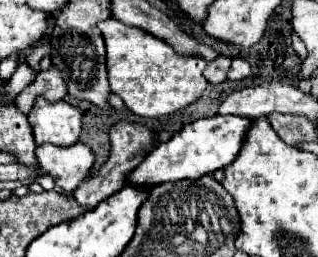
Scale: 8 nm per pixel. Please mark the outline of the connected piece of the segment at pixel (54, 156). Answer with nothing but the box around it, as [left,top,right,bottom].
[35,142,95,192]

